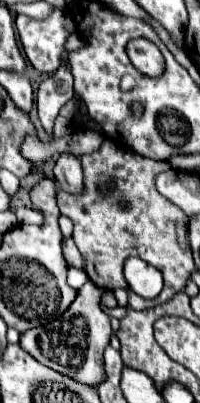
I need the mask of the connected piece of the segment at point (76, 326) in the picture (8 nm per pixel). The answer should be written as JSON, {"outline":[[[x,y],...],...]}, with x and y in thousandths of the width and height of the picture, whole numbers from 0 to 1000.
{"outline":[[[455,695],[425,700],[365,754],[295,784],[285,794],[245,799],[235,809],[135,819],[105,829],[105,864],[135,868],[185,898],[205,898],[235,913],[265,913],[295,928],[355,933],[435,958],[485,958],[495,943],[525,943],[525,913],[515,913],[515,868],[545,859],[545,839],[565,829],[545,784],[515,779],[495,764],[505,749],[505,715],[455,705]]]}

